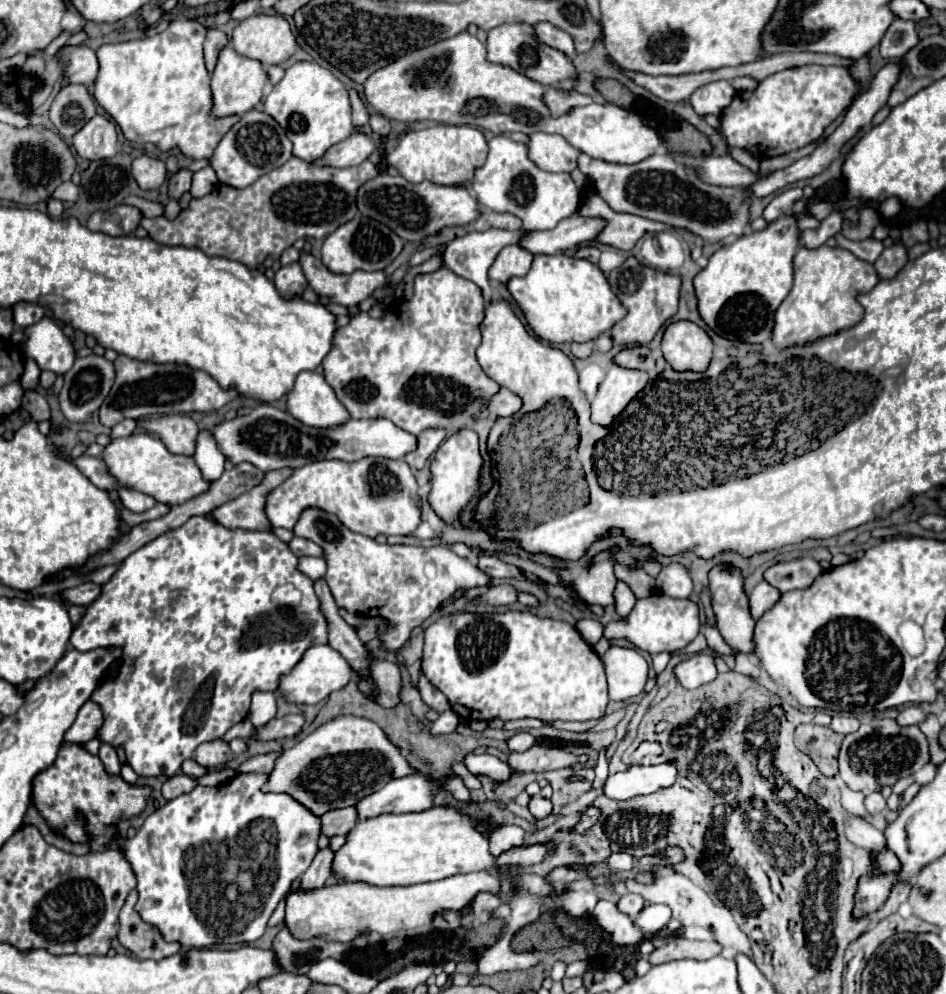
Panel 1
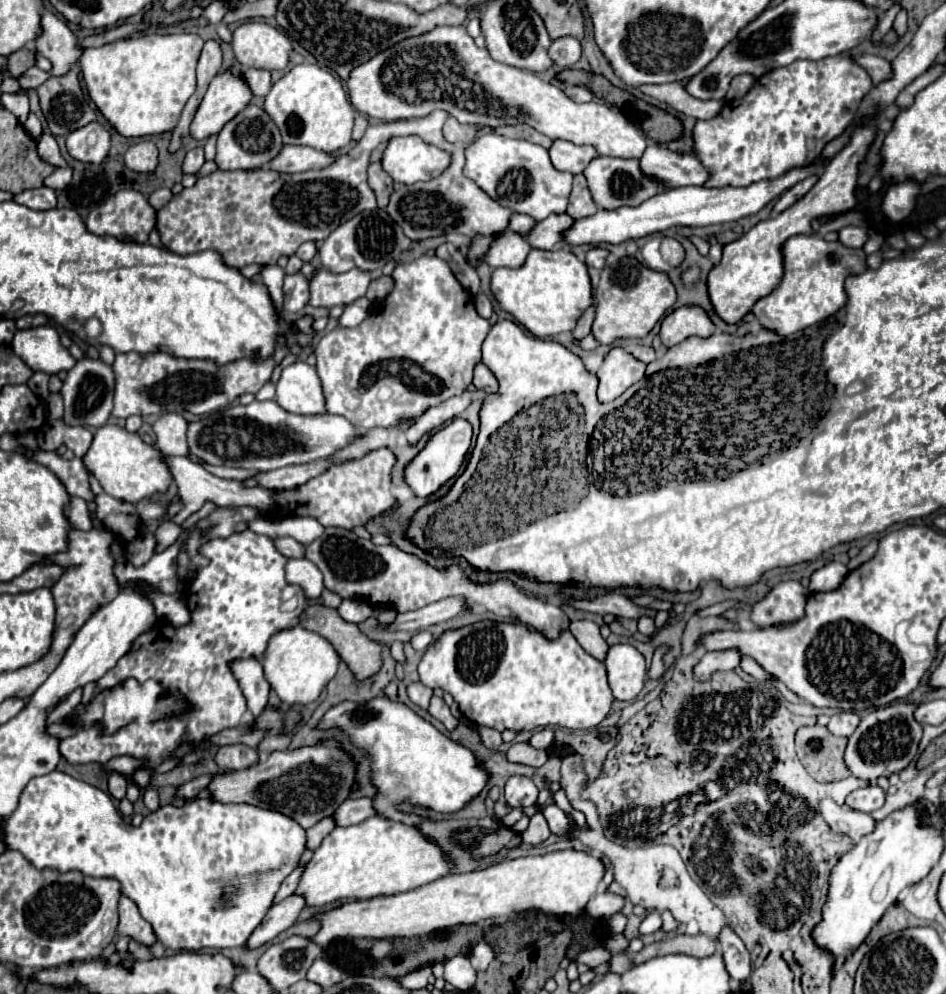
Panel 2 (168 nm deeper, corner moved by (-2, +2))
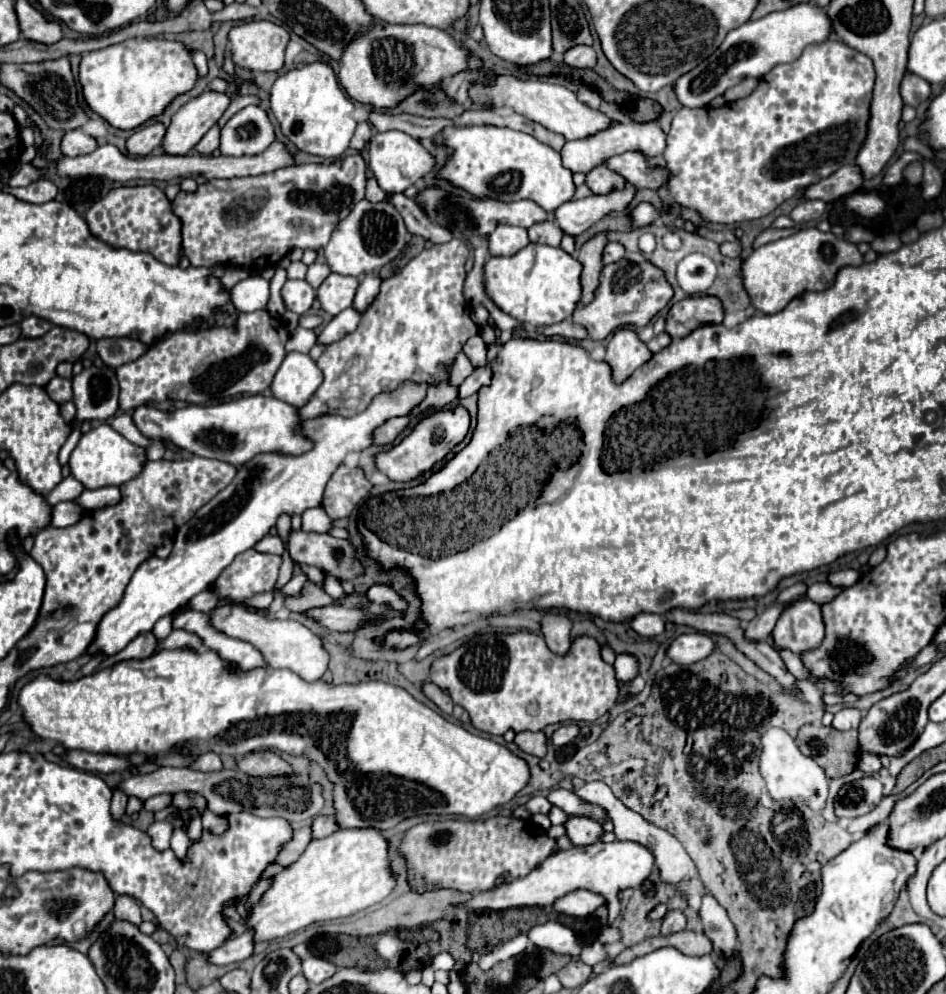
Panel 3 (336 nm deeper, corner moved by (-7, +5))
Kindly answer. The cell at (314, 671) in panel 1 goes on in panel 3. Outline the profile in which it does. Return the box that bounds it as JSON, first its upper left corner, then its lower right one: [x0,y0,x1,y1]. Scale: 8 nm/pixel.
[209,605,329,681]

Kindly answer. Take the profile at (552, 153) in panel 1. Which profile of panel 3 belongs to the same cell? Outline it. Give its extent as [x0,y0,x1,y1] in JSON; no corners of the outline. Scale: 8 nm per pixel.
[561,121,665,173]

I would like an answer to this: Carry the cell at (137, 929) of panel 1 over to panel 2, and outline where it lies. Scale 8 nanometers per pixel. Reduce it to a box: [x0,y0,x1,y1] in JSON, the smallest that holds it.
[118,896,158,946]

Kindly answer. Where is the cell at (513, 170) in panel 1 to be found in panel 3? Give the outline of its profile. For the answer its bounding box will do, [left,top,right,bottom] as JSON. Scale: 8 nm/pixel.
[433,125,575,213]

